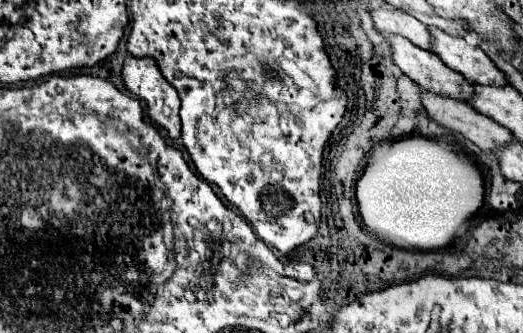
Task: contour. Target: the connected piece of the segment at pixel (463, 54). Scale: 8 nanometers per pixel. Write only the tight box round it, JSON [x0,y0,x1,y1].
[428,26,506,84]

